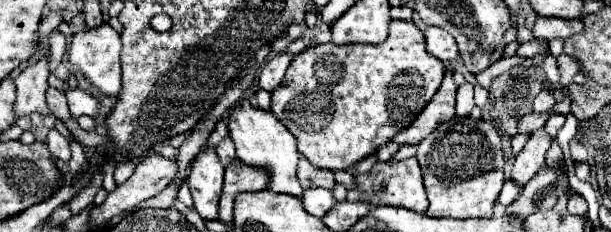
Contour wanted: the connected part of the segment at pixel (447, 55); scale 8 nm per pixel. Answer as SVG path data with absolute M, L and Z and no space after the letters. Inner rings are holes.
M434 26L426 28L424 38L426 38L426 50L428 50L428 54L436 56L438 60L448 62L448 60L454 60L454 58L460 56L454 38L446 30L434 28Z

